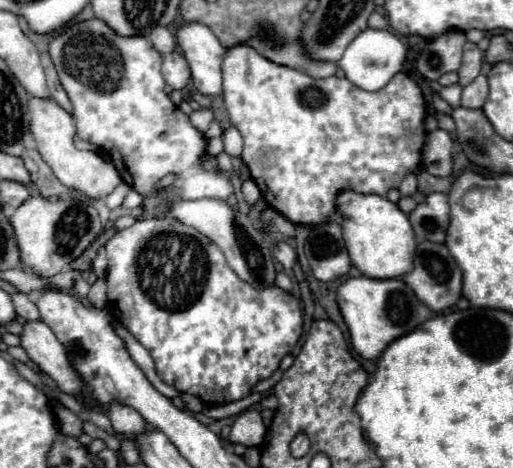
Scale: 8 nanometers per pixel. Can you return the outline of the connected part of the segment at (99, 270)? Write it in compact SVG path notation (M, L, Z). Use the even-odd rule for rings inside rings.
M101 247L97 251L97 257L93 259L93 271L97 273L97 277L105 277L105 269L107 269L107 259L105 259L105 249Z

